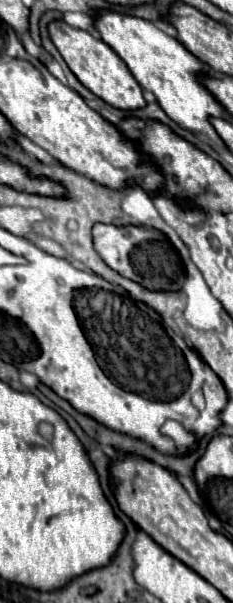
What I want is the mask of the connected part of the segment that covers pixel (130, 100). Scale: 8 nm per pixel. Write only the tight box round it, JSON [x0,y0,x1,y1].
[47,21,145,109]

